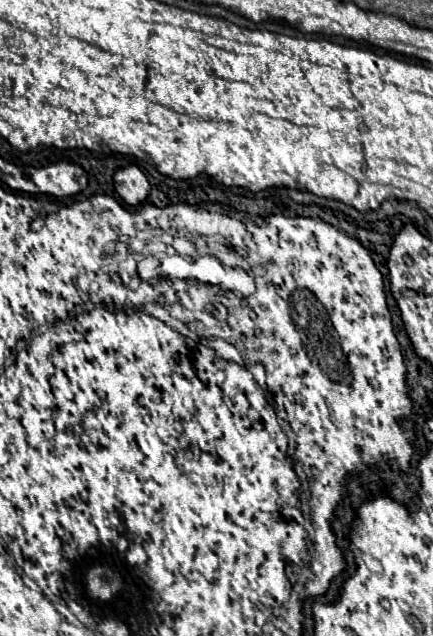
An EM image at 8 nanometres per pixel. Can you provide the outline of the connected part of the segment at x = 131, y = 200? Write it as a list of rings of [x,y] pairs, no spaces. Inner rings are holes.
[[[135,164],[125,166],[125,168],[119,168],[113,174],[113,186],[115,186],[117,194],[129,206],[139,206],[141,202],[145,202],[149,190],[151,190],[145,174]]]

